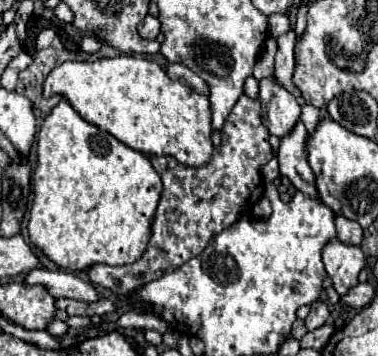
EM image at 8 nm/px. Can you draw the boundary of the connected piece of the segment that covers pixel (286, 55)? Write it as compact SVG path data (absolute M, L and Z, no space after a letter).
M294 30L282 34L276 38L278 44L278 52L276 52L276 64L274 64L274 76L280 80L280 84L292 92L298 102L304 106L306 102L302 100L300 92L296 90L296 86L292 84L292 74L294 74L294 44L296 44L296 34Z

